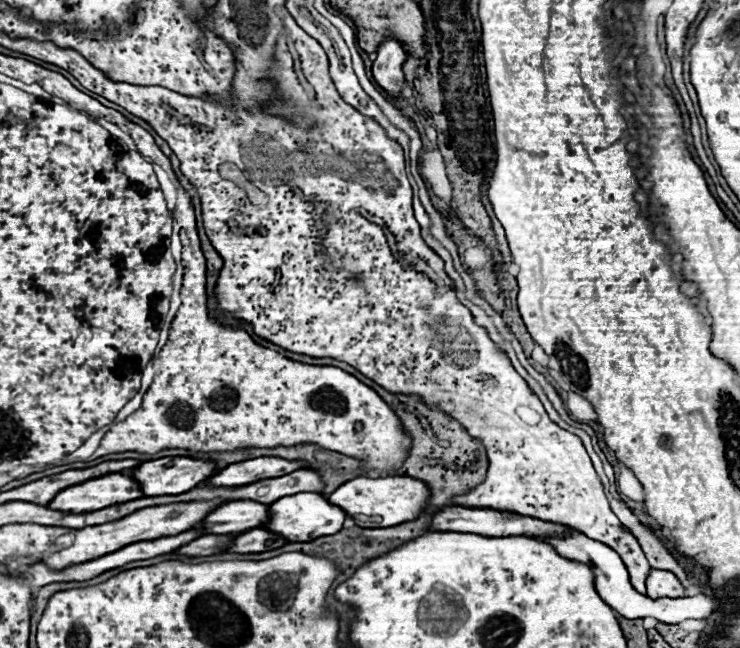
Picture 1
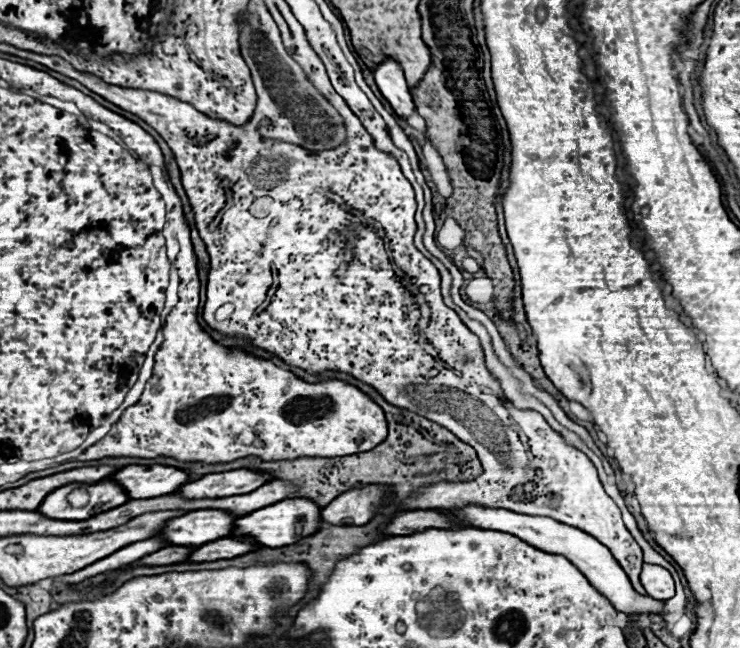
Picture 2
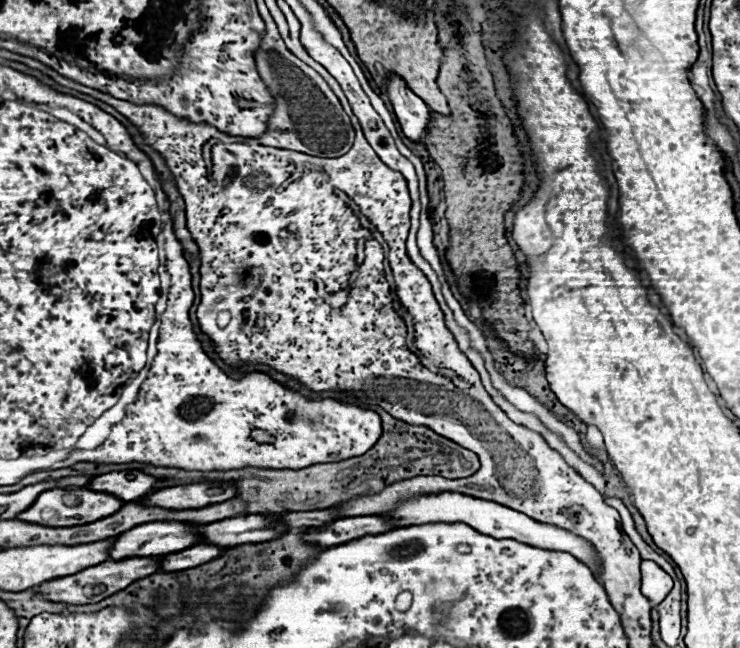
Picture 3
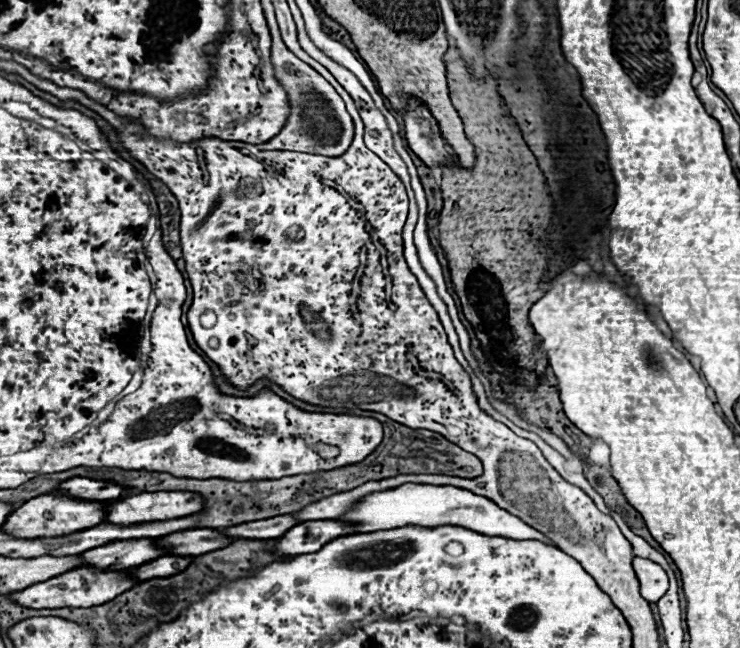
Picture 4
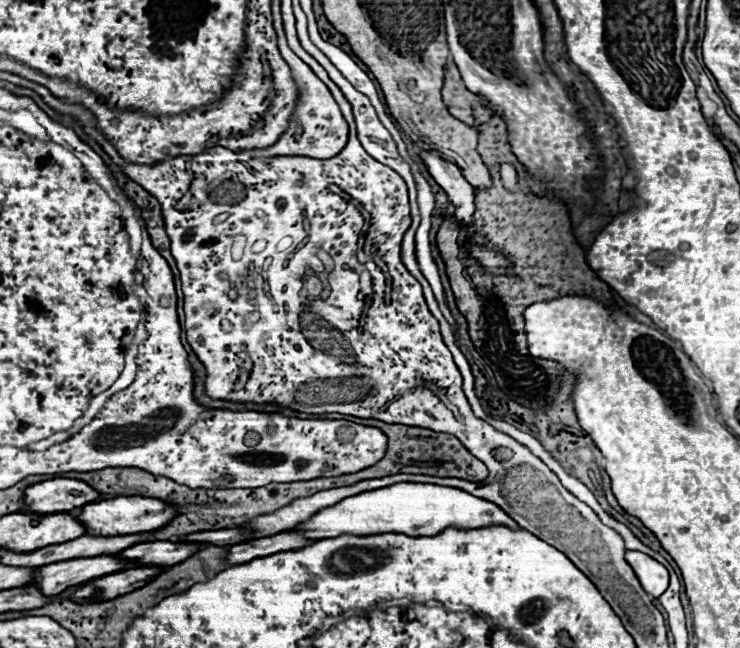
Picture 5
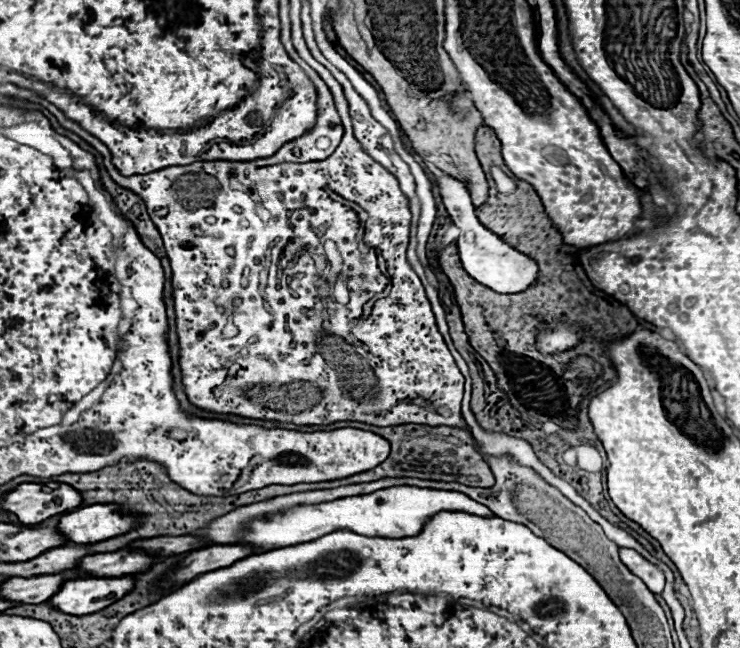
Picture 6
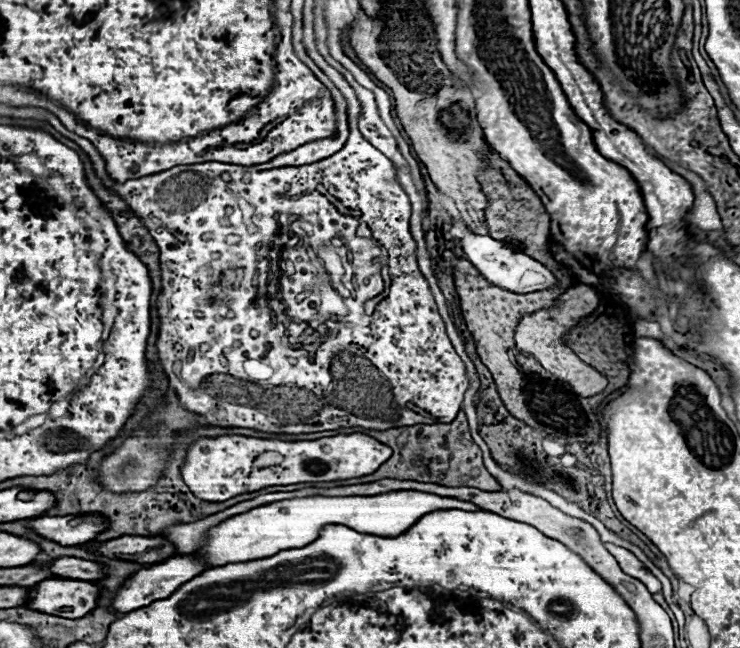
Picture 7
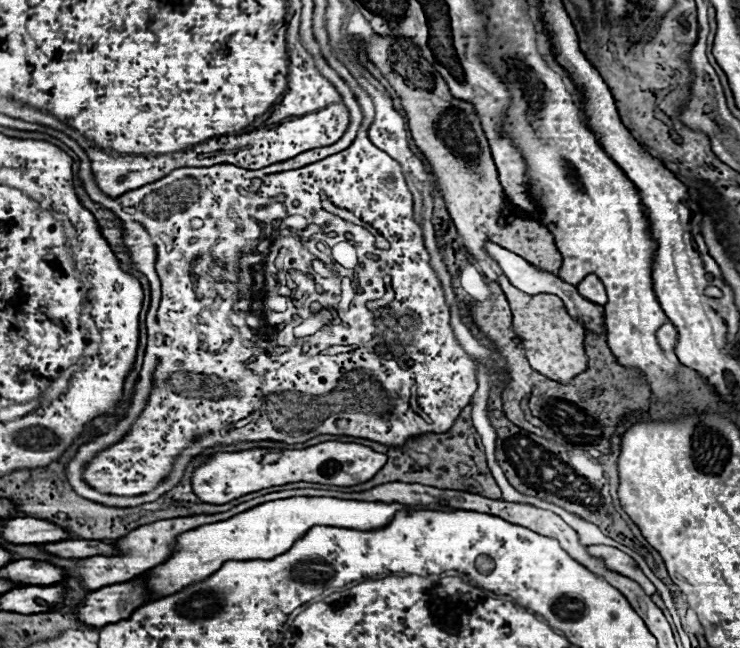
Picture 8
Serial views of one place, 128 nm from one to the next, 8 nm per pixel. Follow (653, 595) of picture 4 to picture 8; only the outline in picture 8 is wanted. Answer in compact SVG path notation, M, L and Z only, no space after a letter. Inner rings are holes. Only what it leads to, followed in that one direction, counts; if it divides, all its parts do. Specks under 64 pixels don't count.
M600 544L600 546L590 546L590 548L586 548L586 550L588 550L592 556L598 556L598 560L602 560L602 564L606 564L606 568L610 568L612 572L622 572L622 576L626 576L626 578L634 580L636 584L640 584L640 588L642 588L648 596L656 594L654 584L642 574L640 568L636 568L636 562L634 562L630 556L626 556L624 552L612 548L612 546L602 546L602 544Z

